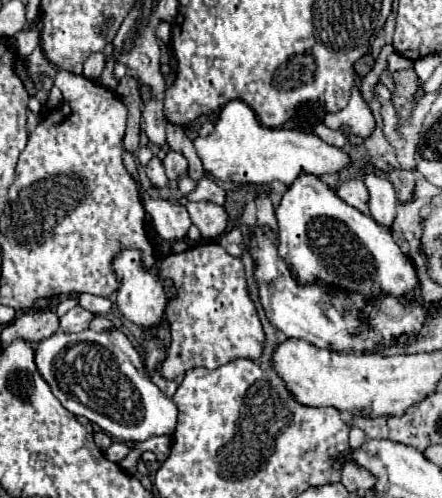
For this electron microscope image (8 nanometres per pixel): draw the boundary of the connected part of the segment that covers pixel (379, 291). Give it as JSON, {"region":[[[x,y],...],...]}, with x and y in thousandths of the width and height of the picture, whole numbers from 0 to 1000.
{"region":[[[676,351],[663,371],[654,371],[649,388],[640,392],[627,416],[627,448],[631,448],[631,508],[649,524],[663,556],[681,568],[726,564],[735,572],[794,584],[794,588],[826,588],[826,596],[853,592],[921,592],[939,584],[943,556],[939,540],[925,520],[912,512],[903,492],[894,488],[880,460],[853,452],[839,432],[808,424],[803,416],[785,412],[740,367],[731,367],[717,351]]]}

